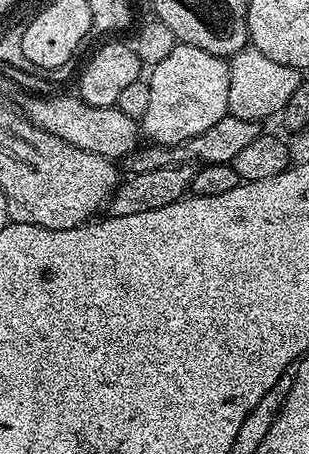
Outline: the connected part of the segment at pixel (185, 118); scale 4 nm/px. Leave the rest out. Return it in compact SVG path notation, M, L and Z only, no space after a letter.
M176 42L173 53L156 67L150 68L149 109L141 120L141 131L152 144L172 147L197 133L205 133L209 125L217 125L225 117L229 105L230 65L222 55L205 53L188 43Z

